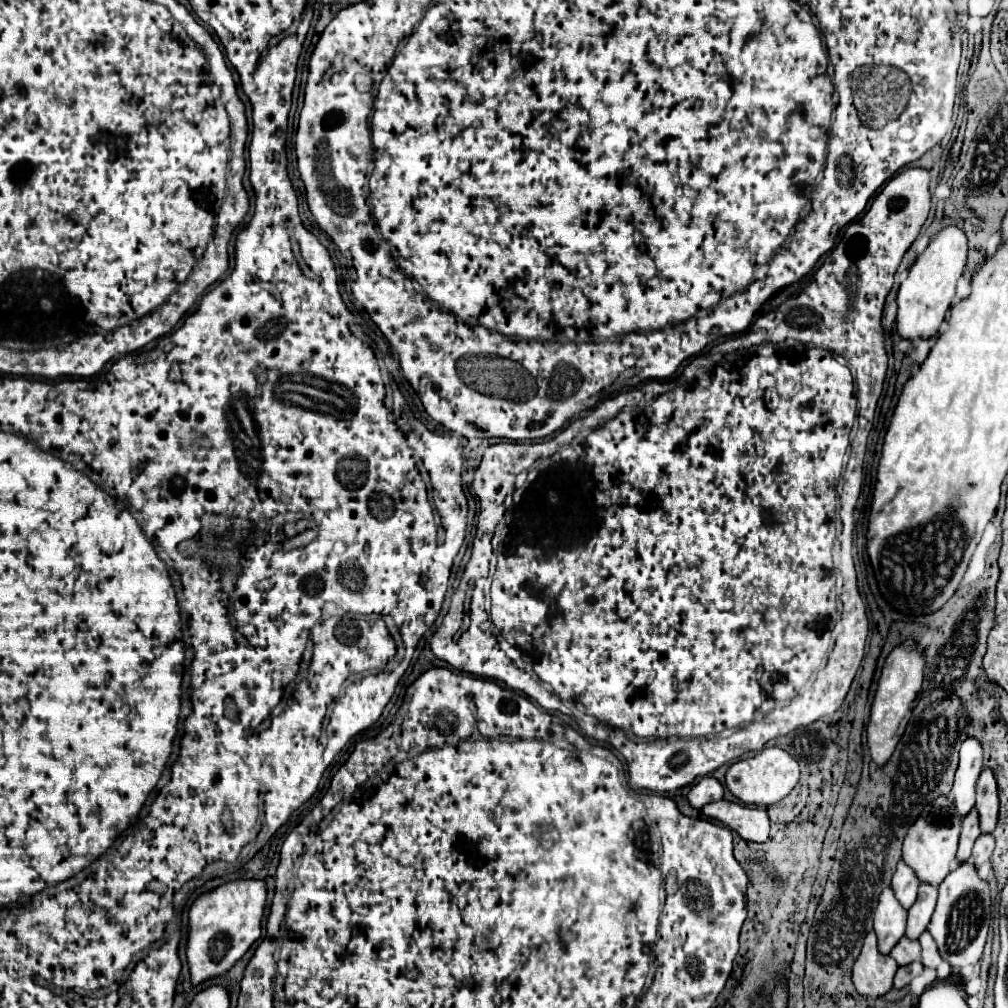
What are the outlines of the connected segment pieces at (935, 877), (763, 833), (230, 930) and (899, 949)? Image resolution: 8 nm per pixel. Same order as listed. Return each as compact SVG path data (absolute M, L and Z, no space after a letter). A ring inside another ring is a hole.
M939 795L933 803L925 805L921 815L909 827L903 841L903 859L917 873L919 881L939 885L951 871L957 867L957 841L961 833L961 815L957 815L957 807L945 795Z
M713 801L701 809L707 817L721 821L729 829L737 831L745 841L763 843L769 837L769 815L761 807L741 805L733 801Z
M265 879L227 881L195 899L189 911L187 961L193 985L229 971L237 959L261 937L261 919L267 903Z
M903 935L889 955L897 961L897 965L909 965L921 957L921 945L917 939L905 939Z

